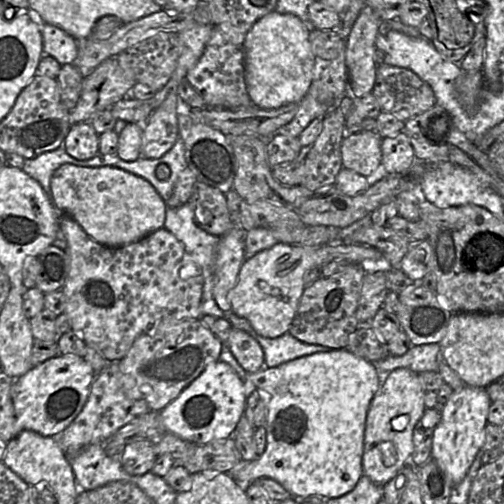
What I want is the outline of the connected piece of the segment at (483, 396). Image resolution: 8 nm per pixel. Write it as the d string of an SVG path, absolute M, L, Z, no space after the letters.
M465 385L453 392L441 412L440 422L434 430L431 458L450 477L454 485L464 479L483 446L491 403L484 388Z

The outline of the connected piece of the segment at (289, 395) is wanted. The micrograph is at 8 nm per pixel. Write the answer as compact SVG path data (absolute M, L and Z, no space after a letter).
M331 349L298 357L275 367L251 373L257 389L269 394L265 423L267 444L262 455L253 461L240 460L229 473L240 484L262 477L272 478L293 497L319 495L337 498L352 491L363 475L363 450L366 417L371 400L379 390L373 363L347 349Z

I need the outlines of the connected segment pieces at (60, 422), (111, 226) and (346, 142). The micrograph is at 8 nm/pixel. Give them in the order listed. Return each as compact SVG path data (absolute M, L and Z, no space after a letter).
M67 354L49 358L14 378L11 395L21 428L49 437L62 432L81 412L95 377L92 367L81 356Z
M63 164L54 171L50 187L56 209L71 216L90 238L103 246L127 245L164 226L165 201L147 180L120 168Z
M376 132L347 133L341 142L342 167L370 176L381 164L381 139Z

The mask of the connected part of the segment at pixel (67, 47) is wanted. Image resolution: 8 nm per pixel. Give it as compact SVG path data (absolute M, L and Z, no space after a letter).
M40 22L43 55L55 58L61 65L73 64L78 56L78 41L62 29Z

